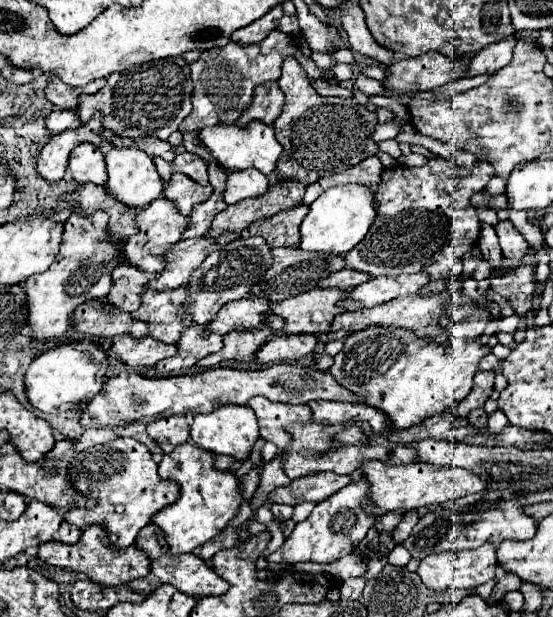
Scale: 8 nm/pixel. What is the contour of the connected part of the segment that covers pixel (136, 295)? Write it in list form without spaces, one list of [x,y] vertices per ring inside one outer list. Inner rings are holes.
[[[120,264],[112,272],[112,288],[104,302],[116,306],[122,312],[134,312],[140,306],[140,294],[154,276],[156,274],[142,272],[132,264]]]

